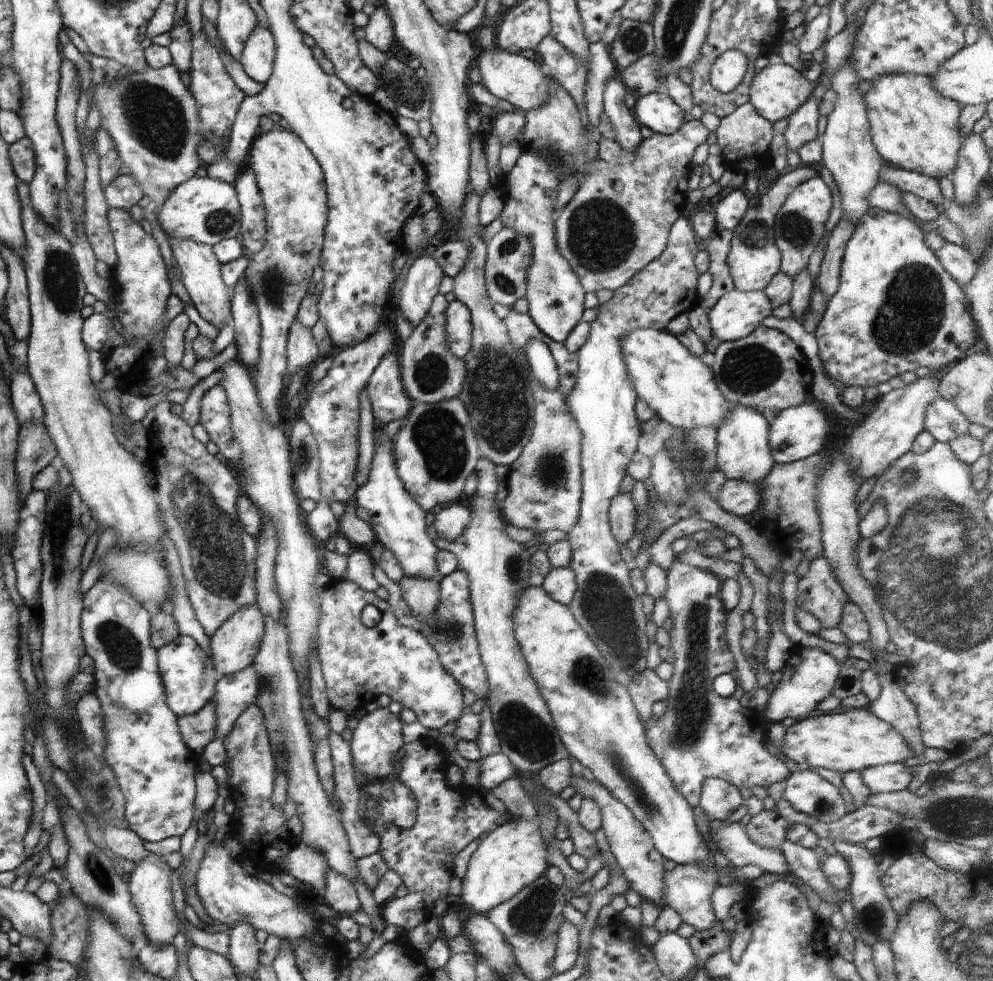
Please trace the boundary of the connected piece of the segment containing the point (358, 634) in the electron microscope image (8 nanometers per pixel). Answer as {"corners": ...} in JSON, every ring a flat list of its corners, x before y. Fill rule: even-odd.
{"corners":[[330,579,327,586,320,591,318,598,320,598,320,618,316,630,317,652,331,710,342,710,349,717,356,714,356,710,360,710,368,702,375,701,378,696,384,694,390,696,392,701,400,702,403,707,409,708,416,714,422,726,436,730,458,720,467,710,460,684,440,664,434,646,426,636,422,636,420,630,406,628,398,623,394,610,386,599,379,598,370,590,362,590,360,586,346,579],[368,604,376,606,382,615,380,622,372,628,366,627,360,620,362,610]]}

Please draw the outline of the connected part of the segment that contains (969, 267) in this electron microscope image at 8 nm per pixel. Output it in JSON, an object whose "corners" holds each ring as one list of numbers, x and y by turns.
{"corners":[[947,242,940,250,935,250,935,254,944,270,960,286,968,286,976,276,977,260,965,247]]}

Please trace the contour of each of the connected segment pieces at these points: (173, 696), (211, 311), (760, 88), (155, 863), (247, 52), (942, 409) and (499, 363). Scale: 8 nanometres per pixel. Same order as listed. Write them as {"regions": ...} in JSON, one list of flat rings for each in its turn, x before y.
{"regions":[[[179,634,172,642,158,650,159,673,166,692,166,706,176,714,194,714,213,700,219,676,210,655,206,654,194,638]],[[158,232,160,239,165,245,168,255,173,255,176,260,176,266,180,268,181,281,183,282,190,298,192,305,200,316,210,322,210,324,221,329,228,322,232,322,231,298,232,290,228,290,228,286,222,280,222,265,213,252,213,247,204,243,197,243,193,240,178,240,178,238,169,238,165,233]],[[772,60,769,65,758,69,750,82,749,102,754,110,771,123,789,118,812,96,815,84,804,78,796,68,778,60]],[[150,854,142,862,136,863,136,868,130,875,128,883,132,904,138,910,142,926,144,926,145,941,150,941,150,944,160,944,160,946,172,945,174,937,179,932,179,919,172,903,170,869,164,855]],[[256,24,252,34,248,36,248,42,244,44,244,50,240,55,240,64,244,72,261,84,266,84,272,76,274,60,276,60,276,44,272,33,262,24]],[[936,398,928,404,924,416,924,431,929,432,936,441,950,443,968,433,969,420,948,400]],[[468,188,468,196,460,206,460,218,454,226,453,237,460,239,460,242,468,242,470,256,466,266,454,276,453,292,457,301,468,307,472,315,472,346,462,362,466,368,466,376,459,396,460,402,464,404,468,414,471,416,471,427,478,442,481,456,487,458,492,464,511,465,520,456,522,449,526,446,532,429,534,428,534,394,530,388,532,370,526,360,523,350,516,350,510,342,508,330,504,320,500,319,492,308,493,301,488,296,485,281,485,256,487,255,487,244,480,236,481,225,479,222,479,204,481,195]]]}

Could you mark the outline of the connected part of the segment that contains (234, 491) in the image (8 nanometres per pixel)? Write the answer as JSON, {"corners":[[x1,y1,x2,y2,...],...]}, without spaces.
{"corners":[[170,390,160,392,160,402,155,406,156,418,147,428,150,448,147,450,148,466,154,472,155,493,165,529,178,552,186,593,204,632,211,637,219,626,238,610,256,605,256,540,250,536,238,518,237,500,241,495,239,483,232,472,206,450,206,445,192,434,188,423,173,411]]}

